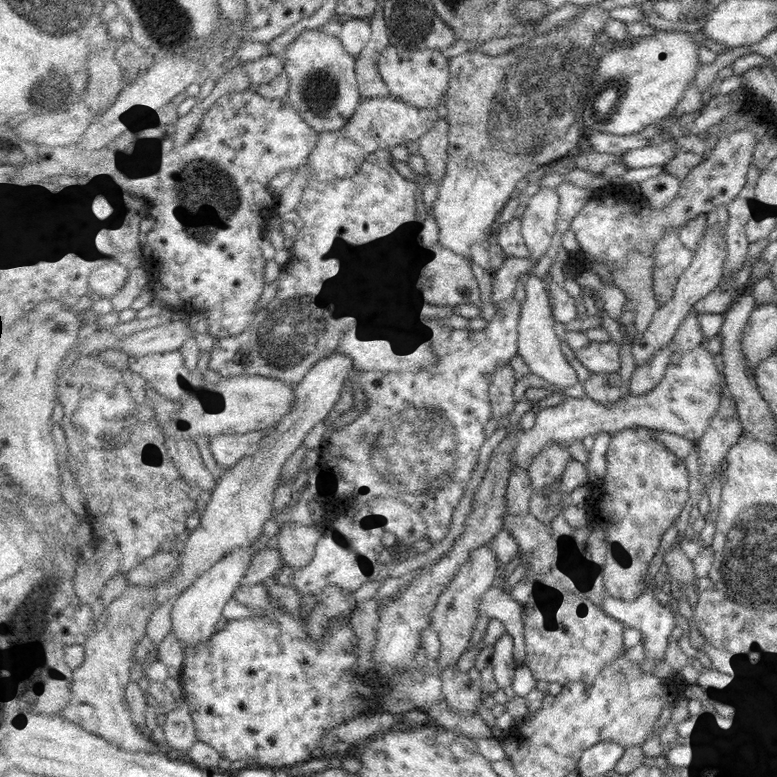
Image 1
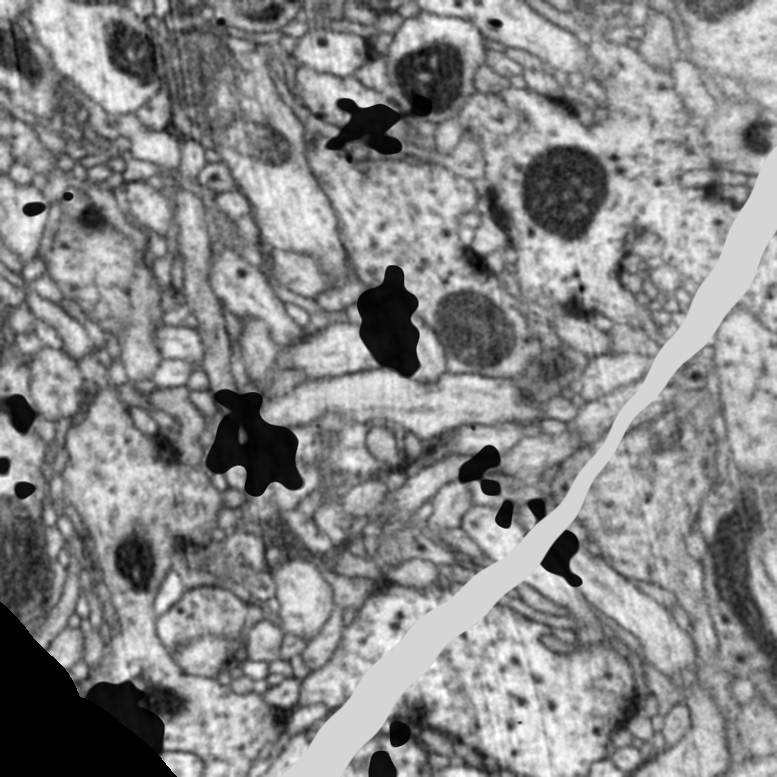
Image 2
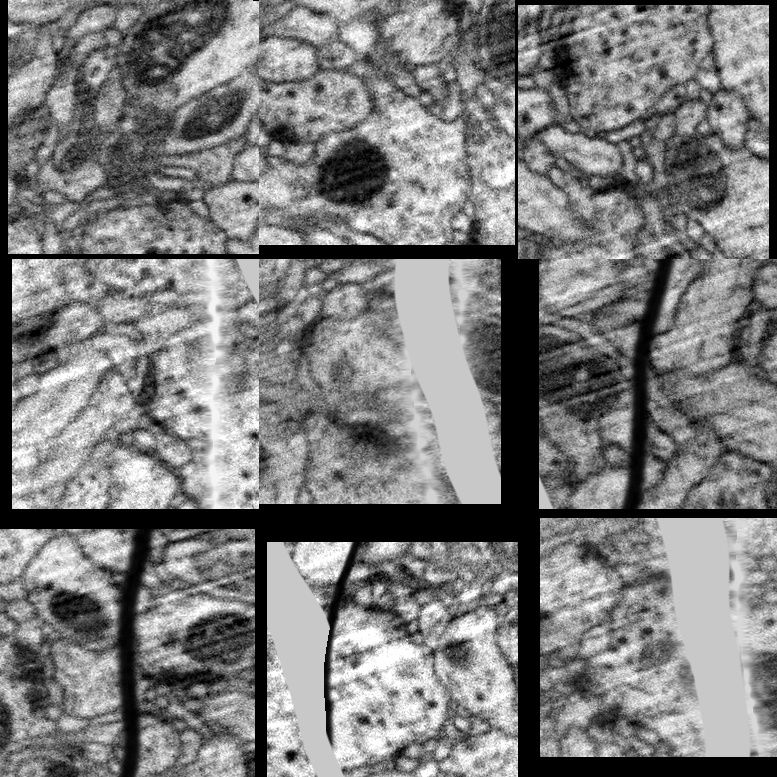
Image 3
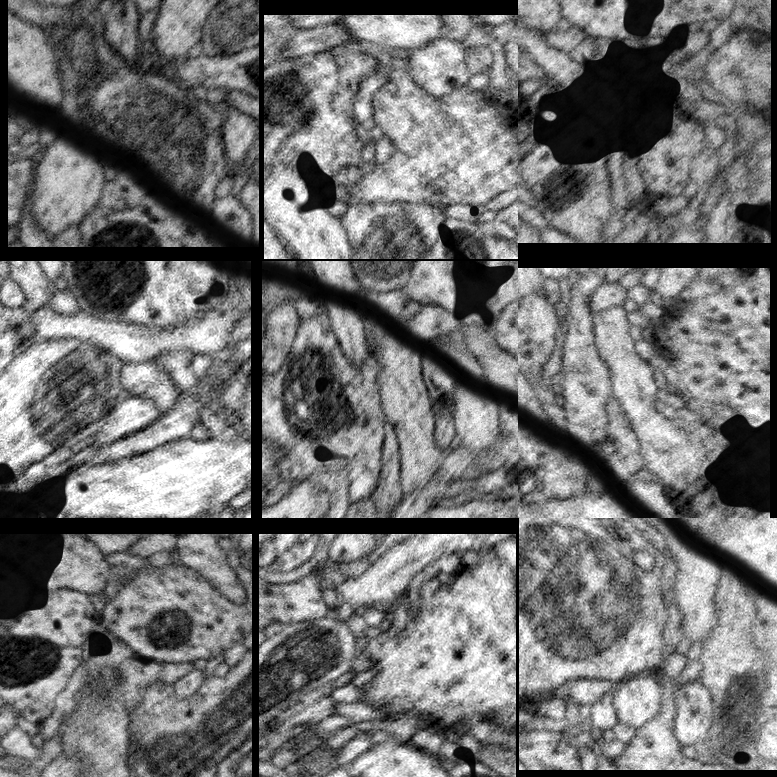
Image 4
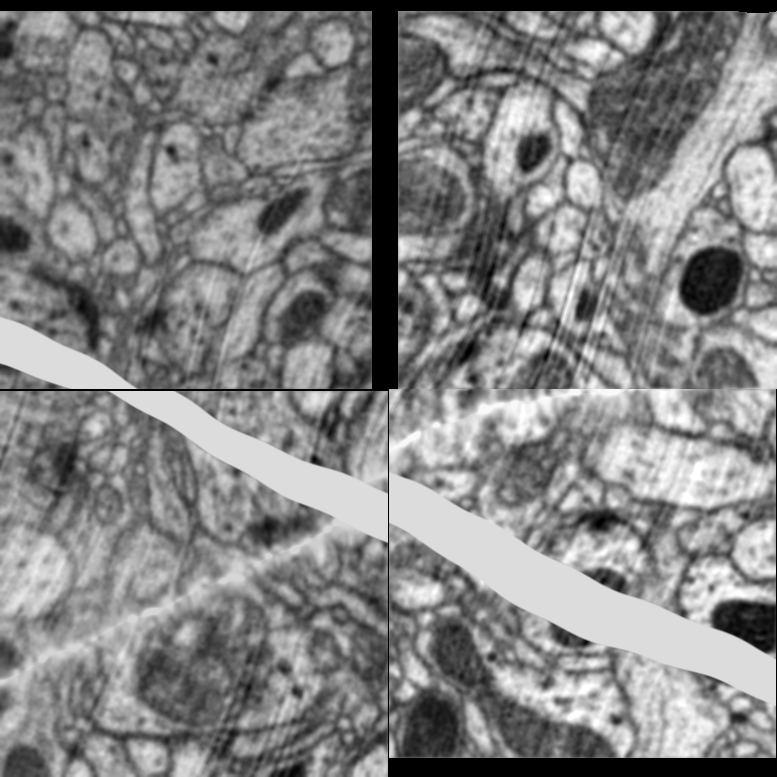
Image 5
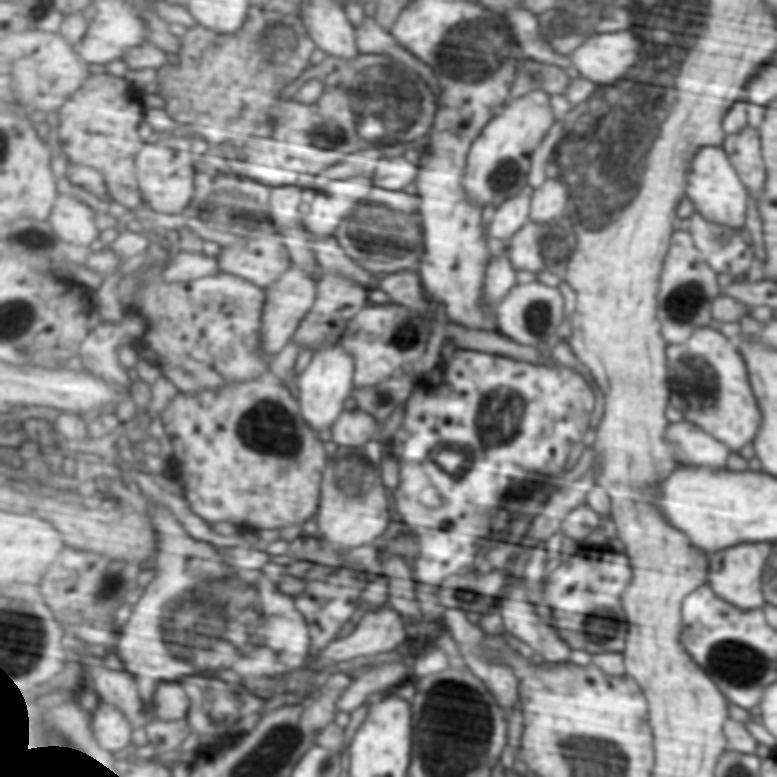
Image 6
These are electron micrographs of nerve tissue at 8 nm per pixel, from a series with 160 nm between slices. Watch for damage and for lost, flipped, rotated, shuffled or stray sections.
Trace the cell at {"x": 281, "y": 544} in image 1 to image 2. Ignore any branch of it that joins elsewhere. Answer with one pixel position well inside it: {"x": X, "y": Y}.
{"x": 450, "y": 503}

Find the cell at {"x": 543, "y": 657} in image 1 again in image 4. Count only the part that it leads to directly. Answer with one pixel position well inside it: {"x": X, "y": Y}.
{"x": 199, "y": 549}

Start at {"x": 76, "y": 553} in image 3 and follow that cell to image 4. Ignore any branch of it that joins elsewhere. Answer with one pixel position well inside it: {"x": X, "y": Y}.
{"x": 530, "y": 0}

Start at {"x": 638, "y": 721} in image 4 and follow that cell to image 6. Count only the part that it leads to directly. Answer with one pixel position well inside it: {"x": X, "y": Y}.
{"x": 169, "y": 701}

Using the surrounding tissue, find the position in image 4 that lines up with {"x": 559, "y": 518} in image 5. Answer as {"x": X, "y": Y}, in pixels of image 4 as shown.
{"x": 221, "y": 566}

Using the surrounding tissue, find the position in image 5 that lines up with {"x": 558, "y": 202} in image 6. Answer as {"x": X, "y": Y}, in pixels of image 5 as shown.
{"x": 594, "y": 172}

